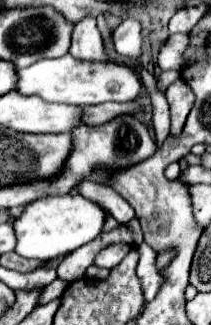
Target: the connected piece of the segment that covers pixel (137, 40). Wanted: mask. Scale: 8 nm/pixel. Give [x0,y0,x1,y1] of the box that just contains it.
[113,17,141,59]

